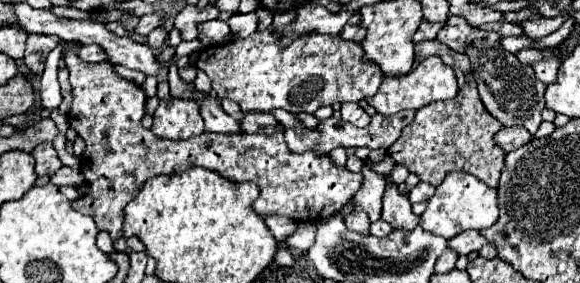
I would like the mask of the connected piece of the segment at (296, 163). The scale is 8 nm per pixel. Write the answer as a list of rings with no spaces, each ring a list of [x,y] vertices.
[[[66,44],[64,46],[64,60],[66,68],[70,72],[70,84],[74,92],[74,102],[68,112],[68,122],[76,130],[76,134],[86,142],[86,150],[80,156],[80,172],[86,178],[86,184],[90,186],[88,194],[84,194],[80,200],[72,202],[72,208],[90,214],[98,226],[98,230],[106,230],[112,240],[122,236],[122,220],[124,220],[124,206],[138,194],[146,178],[158,176],[158,174],[182,174],[184,170],[192,166],[202,166],[214,172],[220,172],[224,178],[234,182],[254,182],[260,186],[260,196],[253,203],[253,208],[258,216],[286,216],[296,222],[308,222],[316,224],[320,220],[326,220],[340,212],[340,208],[352,198],[358,188],[362,186],[362,174],[350,172],[346,166],[336,166],[328,154],[316,154],[316,152],[304,152],[294,154],[284,140],[282,132],[274,134],[210,134],[208,130],[196,138],[174,142],[158,138],[152,130],[146,130],[142,126],[144,116],[144,104],[146,96],[144,90],[136,84],[124,80],[120,74],[116,74],[114,64],[110,62],[98,62],[90,64],[84,62],[78,52],[82,44]]]

